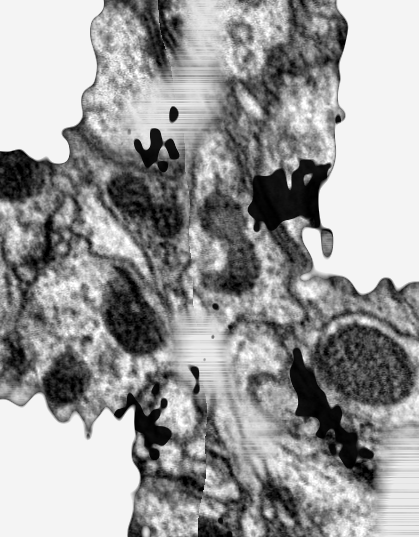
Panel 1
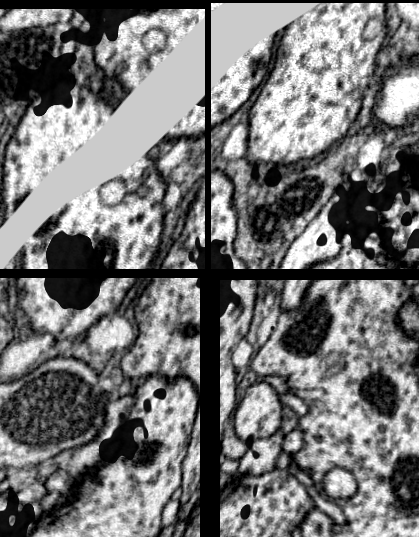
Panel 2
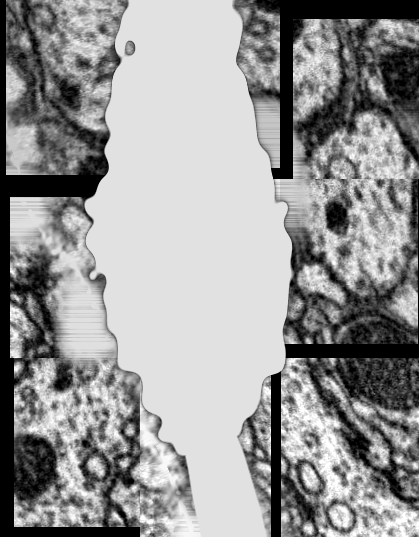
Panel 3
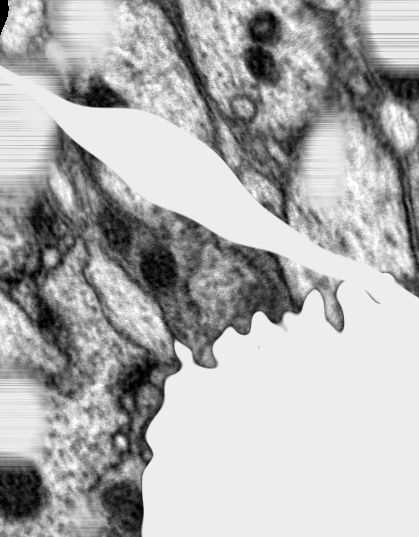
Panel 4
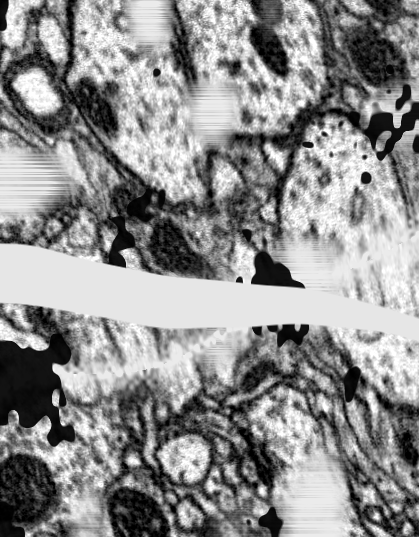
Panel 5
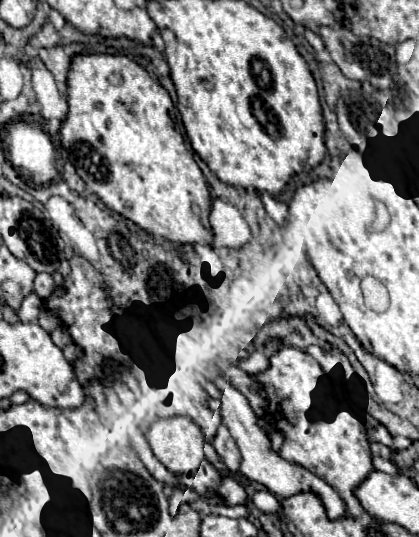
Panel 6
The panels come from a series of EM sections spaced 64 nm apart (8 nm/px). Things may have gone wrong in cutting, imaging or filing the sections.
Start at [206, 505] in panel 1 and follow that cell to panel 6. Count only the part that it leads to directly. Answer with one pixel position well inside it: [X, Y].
[220, 533]

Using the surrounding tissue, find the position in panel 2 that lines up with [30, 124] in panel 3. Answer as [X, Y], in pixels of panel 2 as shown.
[369, 145]

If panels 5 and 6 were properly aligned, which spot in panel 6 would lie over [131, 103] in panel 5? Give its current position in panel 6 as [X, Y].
[123, 150]

